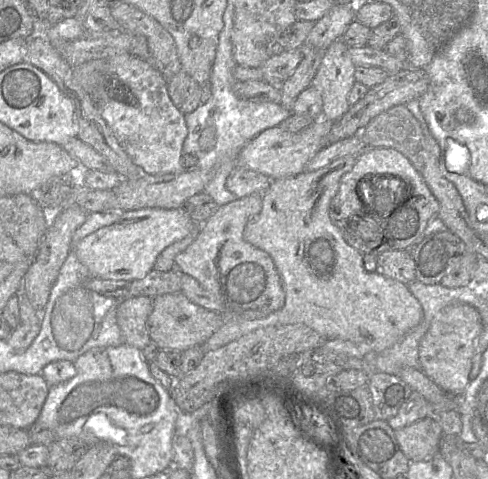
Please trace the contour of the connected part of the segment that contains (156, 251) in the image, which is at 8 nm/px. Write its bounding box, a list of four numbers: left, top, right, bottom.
[74,208,196,281]

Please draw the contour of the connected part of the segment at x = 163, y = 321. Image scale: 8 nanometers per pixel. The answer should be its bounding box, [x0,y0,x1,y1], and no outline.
[147,293,224,352]

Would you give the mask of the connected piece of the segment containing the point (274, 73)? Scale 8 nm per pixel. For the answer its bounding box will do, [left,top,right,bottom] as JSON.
[260,47,303,86]

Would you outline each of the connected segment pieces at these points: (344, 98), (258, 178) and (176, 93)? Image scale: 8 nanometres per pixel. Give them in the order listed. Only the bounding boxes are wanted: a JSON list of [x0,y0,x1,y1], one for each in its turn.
[[311,38,356,122],[226,165,271,198],[167,70,200,113]]

